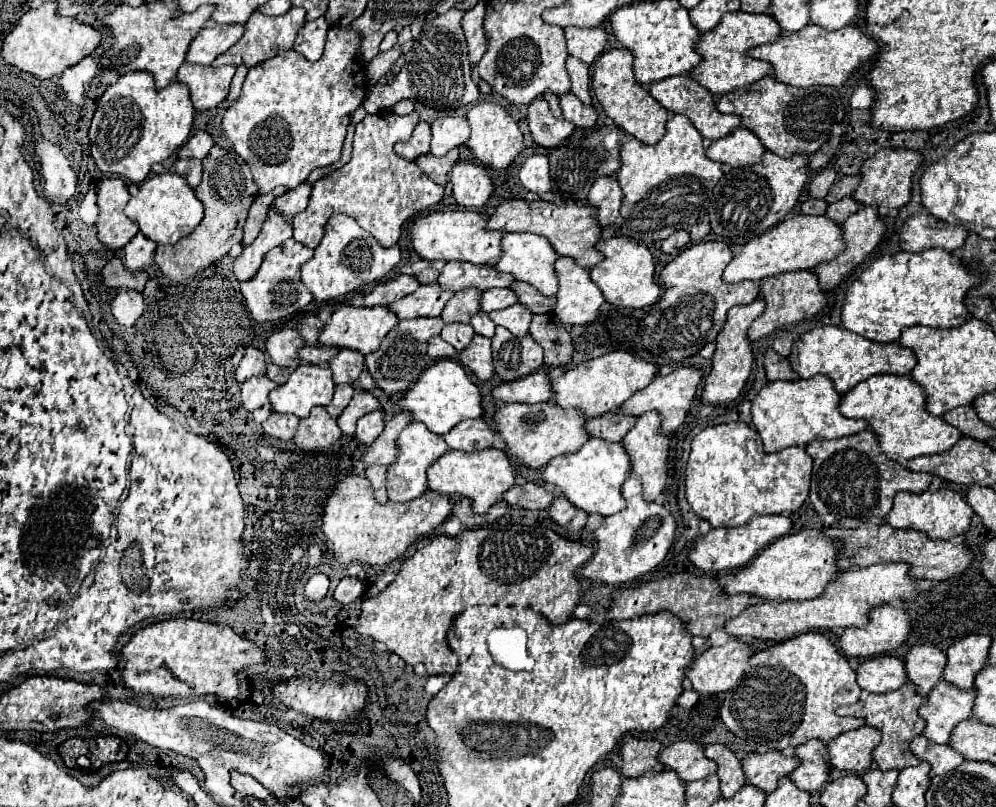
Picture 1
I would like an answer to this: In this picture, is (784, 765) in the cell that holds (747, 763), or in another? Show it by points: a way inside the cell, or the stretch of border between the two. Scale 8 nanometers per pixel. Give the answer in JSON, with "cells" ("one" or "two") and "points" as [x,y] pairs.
{"cells":"one","points":[[777,758]]}

